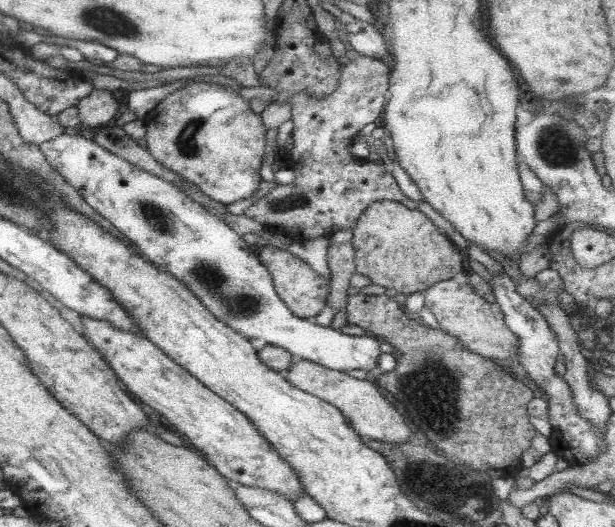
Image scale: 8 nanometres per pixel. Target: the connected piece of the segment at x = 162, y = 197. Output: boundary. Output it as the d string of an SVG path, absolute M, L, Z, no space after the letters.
M61 133L55 139L40 144L38 149L46 163L60 173L60 177L79 193L95 213L103 216L103 219L107 220L120 235L133 243L139 250L139 255L143 255L155 267L169 272L173 278L182 282L217 321L243 333L244 337L263 339L267 346L283 348L301 360L311 361L327 369L339 372L365 369L373 372L376 368L376 357L381 353L378 346L381 342L379 339L368 334L343 335L340 330L310 323L306 318L295 317L275 293L269 272L249 250L243 238L196 201L185 197L183 191L177 189L175 185L135 168L122 158L117 158L95 145L91 139L85 139L80 135Z

